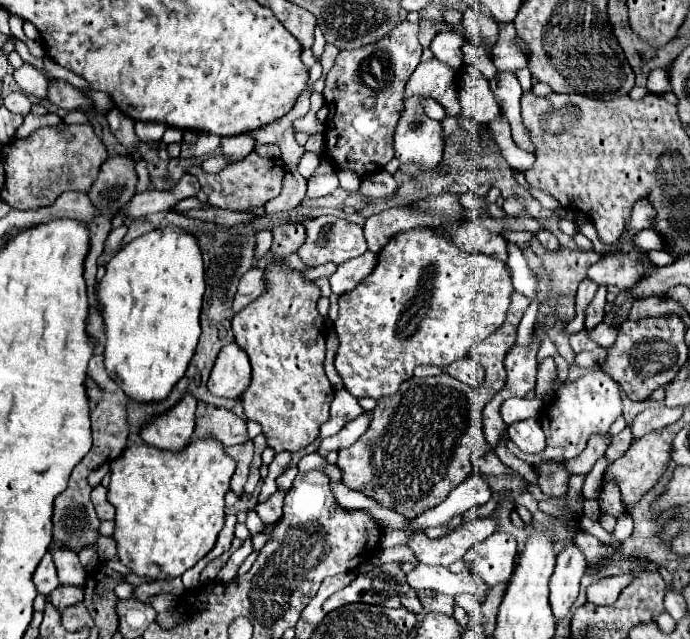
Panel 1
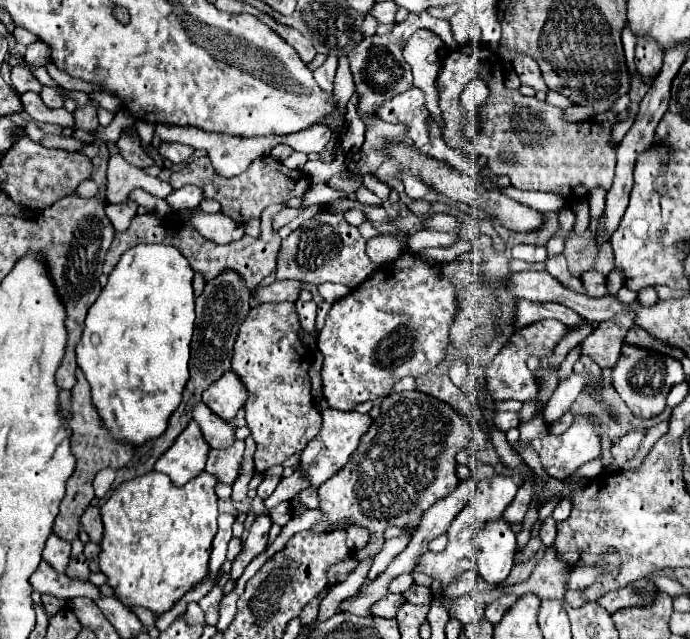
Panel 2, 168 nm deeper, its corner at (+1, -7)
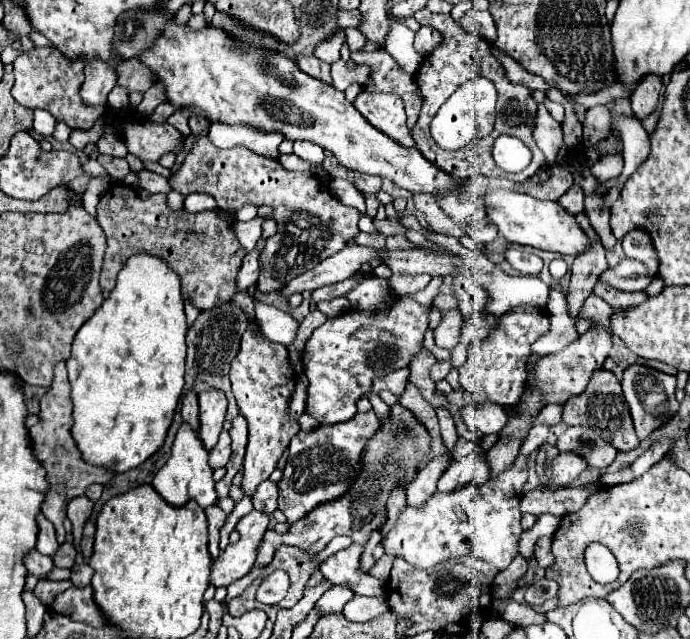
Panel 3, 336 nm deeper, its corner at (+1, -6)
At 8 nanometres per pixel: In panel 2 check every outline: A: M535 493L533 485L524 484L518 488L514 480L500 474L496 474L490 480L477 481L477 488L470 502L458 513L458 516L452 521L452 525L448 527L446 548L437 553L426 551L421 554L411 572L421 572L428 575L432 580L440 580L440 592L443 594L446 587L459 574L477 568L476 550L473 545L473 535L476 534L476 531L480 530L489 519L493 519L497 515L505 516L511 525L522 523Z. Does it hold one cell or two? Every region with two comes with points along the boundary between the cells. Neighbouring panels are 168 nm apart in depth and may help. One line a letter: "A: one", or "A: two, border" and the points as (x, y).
A: two, border (519, 488), (511, 502), (502, 512), (503, 514)

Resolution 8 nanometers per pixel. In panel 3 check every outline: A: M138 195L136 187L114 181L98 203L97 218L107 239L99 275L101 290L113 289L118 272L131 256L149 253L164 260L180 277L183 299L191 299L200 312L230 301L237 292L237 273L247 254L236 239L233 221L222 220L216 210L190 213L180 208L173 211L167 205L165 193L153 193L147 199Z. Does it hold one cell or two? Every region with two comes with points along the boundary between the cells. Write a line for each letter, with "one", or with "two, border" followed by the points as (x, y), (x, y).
A: one

